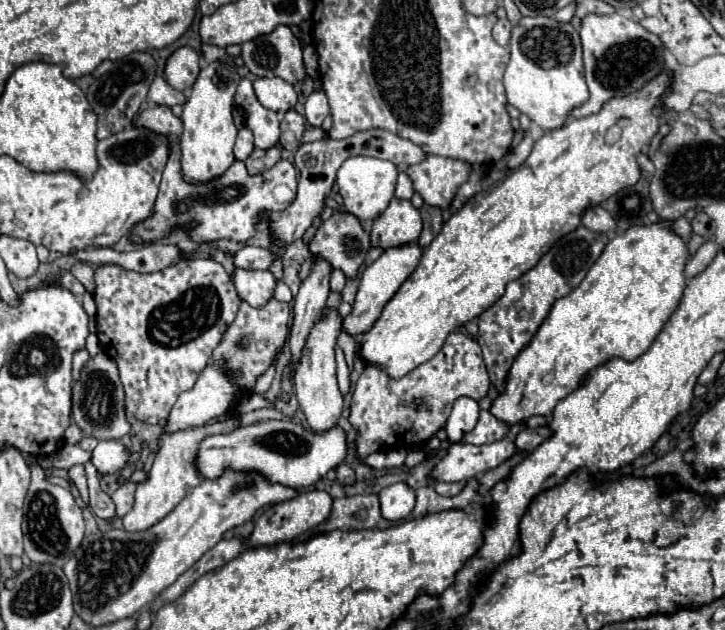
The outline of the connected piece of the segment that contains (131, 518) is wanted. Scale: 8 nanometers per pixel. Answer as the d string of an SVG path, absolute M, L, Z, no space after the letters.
M228 415L224 421L216 421L212 425L188 427L182 431L174 431L174 433L162 431L158 437L158 451L156 451L150 475L144 483L138 483L136 495L134 495L134 507L128 515L122 517L124 529L126 531L146 531L148 527L152 527L154 523L164 519L164 515L168 515L168 511L172 511L180 503L180 499L184 499L184 495L192 487L196 487L196 483L200 483L200 473L196 469L196 455L198 455L198 447L202 443L202 439L210 437L210 435L218 435L218 433L230 433L236 427L240 427L238 417Z

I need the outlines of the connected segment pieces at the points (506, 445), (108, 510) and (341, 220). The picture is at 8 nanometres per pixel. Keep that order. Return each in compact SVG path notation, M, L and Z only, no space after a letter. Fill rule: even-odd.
M512 427L510 433L490 445L462 445L454 443L450 445L448 453L436 463L436 467L430 471L432 481L464 481L472 479L476 475L482 475L480 471L488 471L510 459L514 453L518 453L514 441L518 435L518 427ZM478 471L478 473L476 473Z
M86 463L86 475L88 475L88 489L90 489L90 507L94 511L94 515L110 521L116 511L114 511L114 503L112 499L100 489L100 481L98 481L98 471L92 463Z
M334 213L324 221L314 239L310 241L310 251L314 257L324 257L334 269L342 269L348 279L352 279L366 259L370 249L370 239L366 229L354 215Z

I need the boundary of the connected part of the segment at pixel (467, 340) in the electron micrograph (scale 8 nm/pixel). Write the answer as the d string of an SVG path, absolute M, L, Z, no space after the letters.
M452 331L442 349L426 363L412 369L400 379L392 379L384 369L366 365L360 375L350 403L350 423L358 429L358 455L366 459L370 453L388 447L416 447L436 435L446 423L448 411L458 397L480 399L490 385L488 371L482 359L482 349L476 339Z

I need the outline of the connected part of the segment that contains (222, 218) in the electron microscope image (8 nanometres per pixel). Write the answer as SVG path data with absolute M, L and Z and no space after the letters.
M148 107L138 117L140 127L148 127L152 131L160 131L172 139L172 155L168 159L168 165L162 175L160 193L156 199L154 215L152 219L146 219L144 223L138 223L132 231L132 241L154 241L168 235L170 229L180 227L188 221L196 221L196 229L188 231L190 237L198 243L206 241L218 241L218 239L232 239L232 241L246 241L256 233L258 219L256 215L260 211L266 213L282 213L296 197L296 167L288 159L280 159L272 169L264 171L262 175L250 177L246 173L246 167L242 161L234 161L232 167L212 183L202 185L190 185L184 183L180 175L180 151L178 151L178 137L182 133L182 121L172 115L170 107Z

